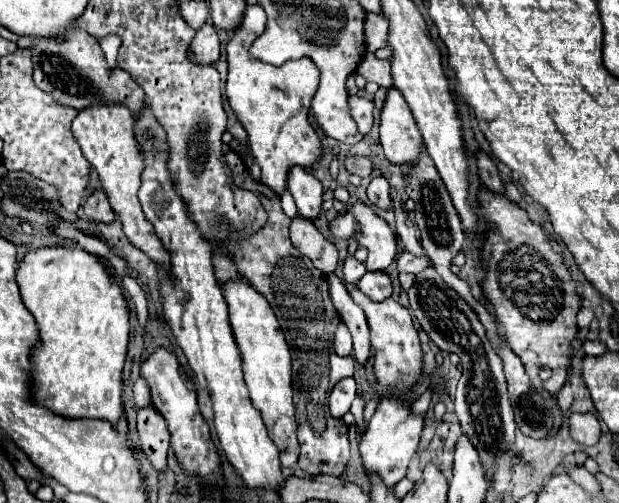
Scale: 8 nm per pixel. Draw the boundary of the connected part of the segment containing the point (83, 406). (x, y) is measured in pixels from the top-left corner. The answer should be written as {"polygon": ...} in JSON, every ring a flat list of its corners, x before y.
{"polygon":[[80,246,40,248,24,256,16,270,22,302,34,316,40,340,30,354,32,370,32,402,50,408,64,418,80,420,106,420,112,426,122,416,122,368,128,346,128,304,120,286,108,276,106,268]]}

